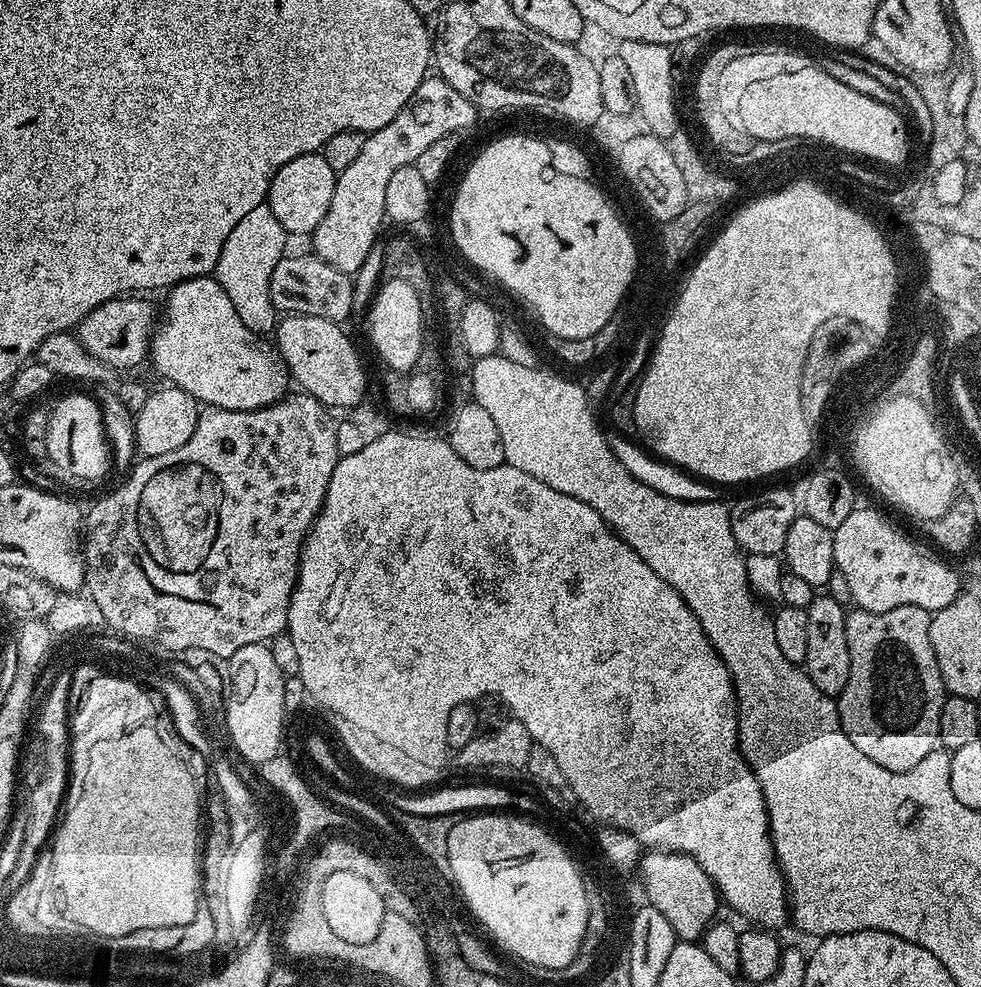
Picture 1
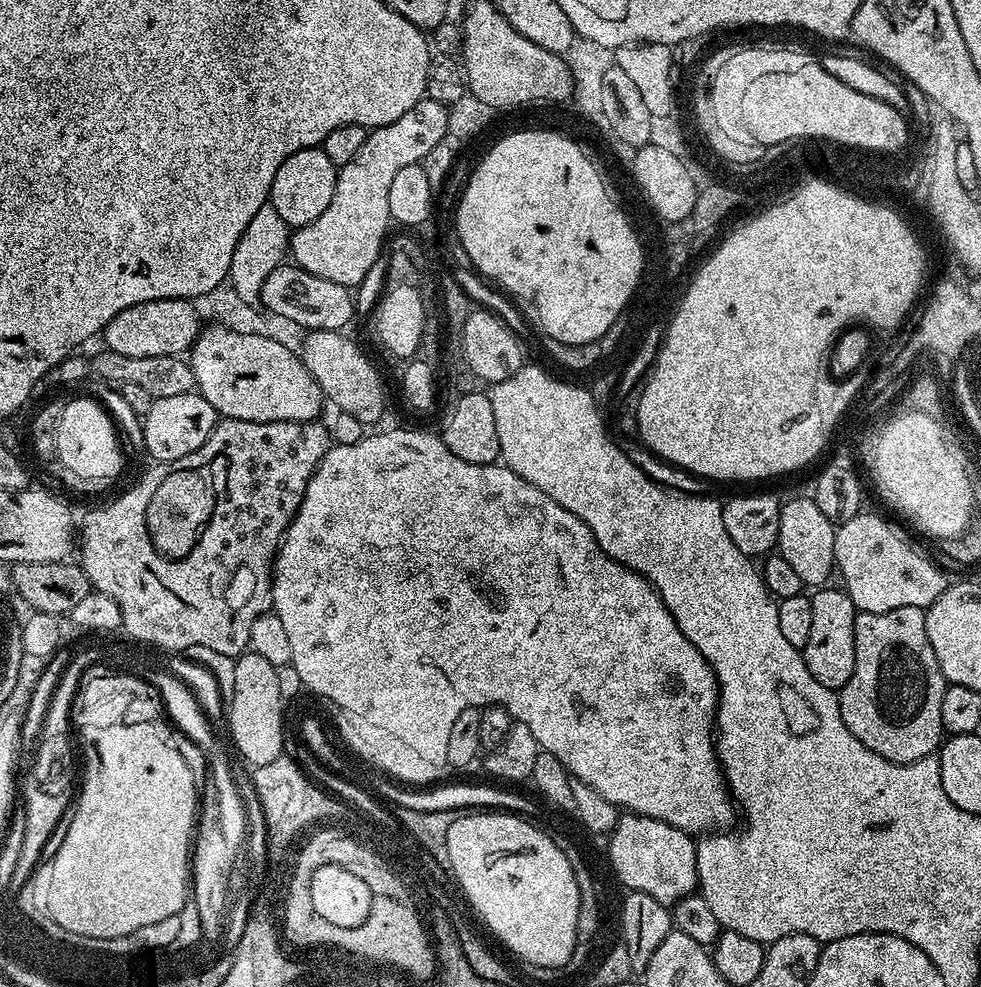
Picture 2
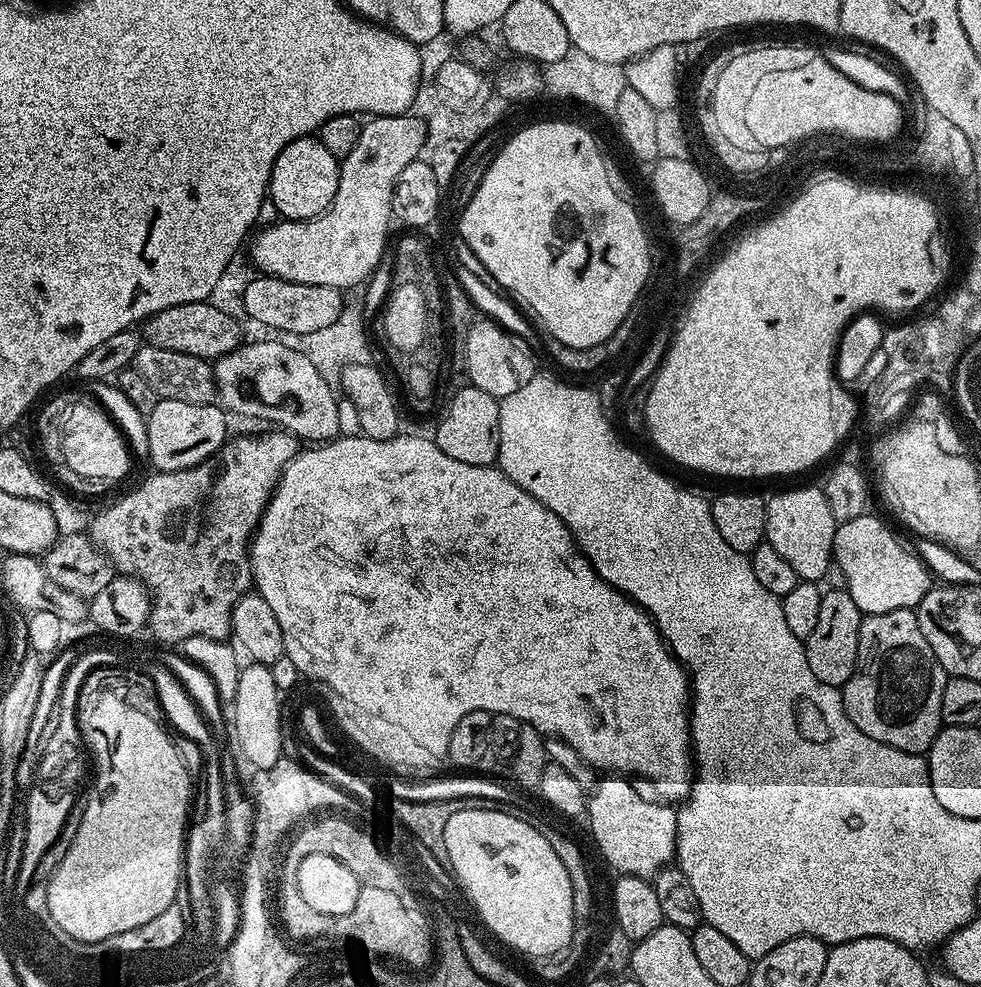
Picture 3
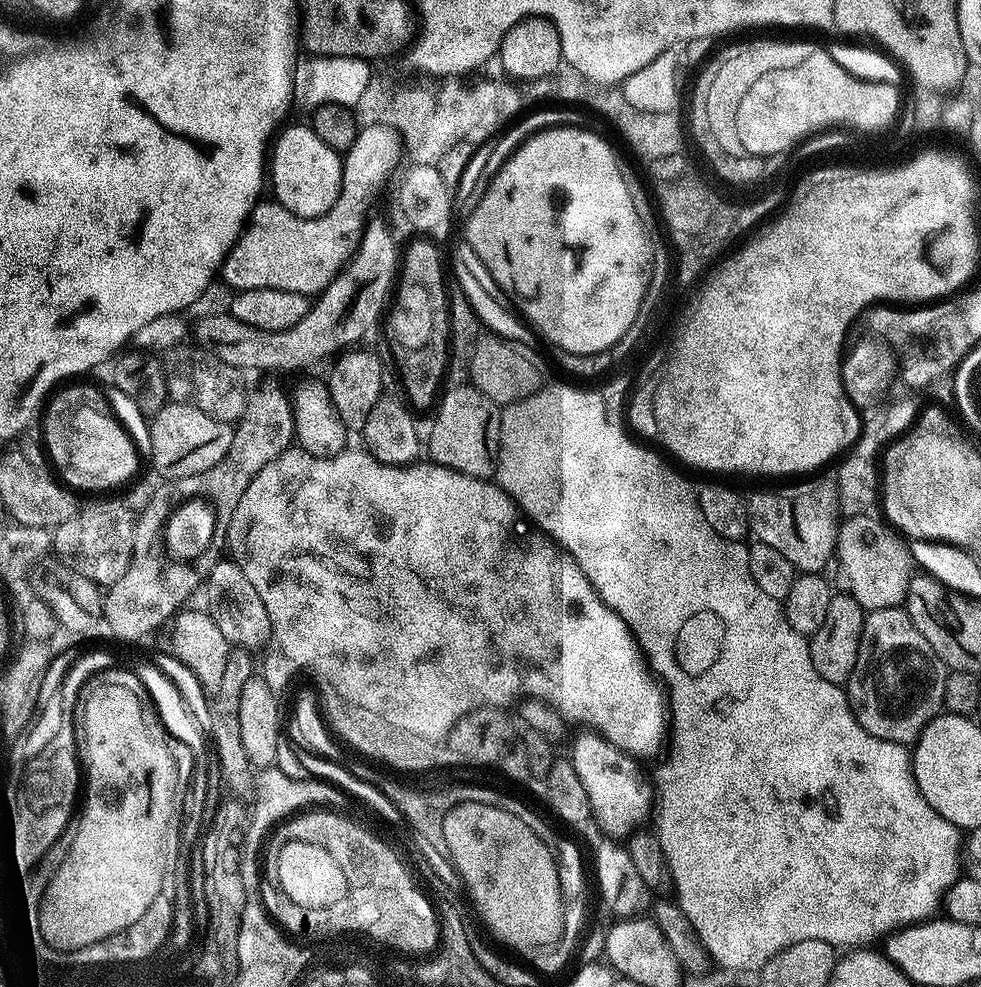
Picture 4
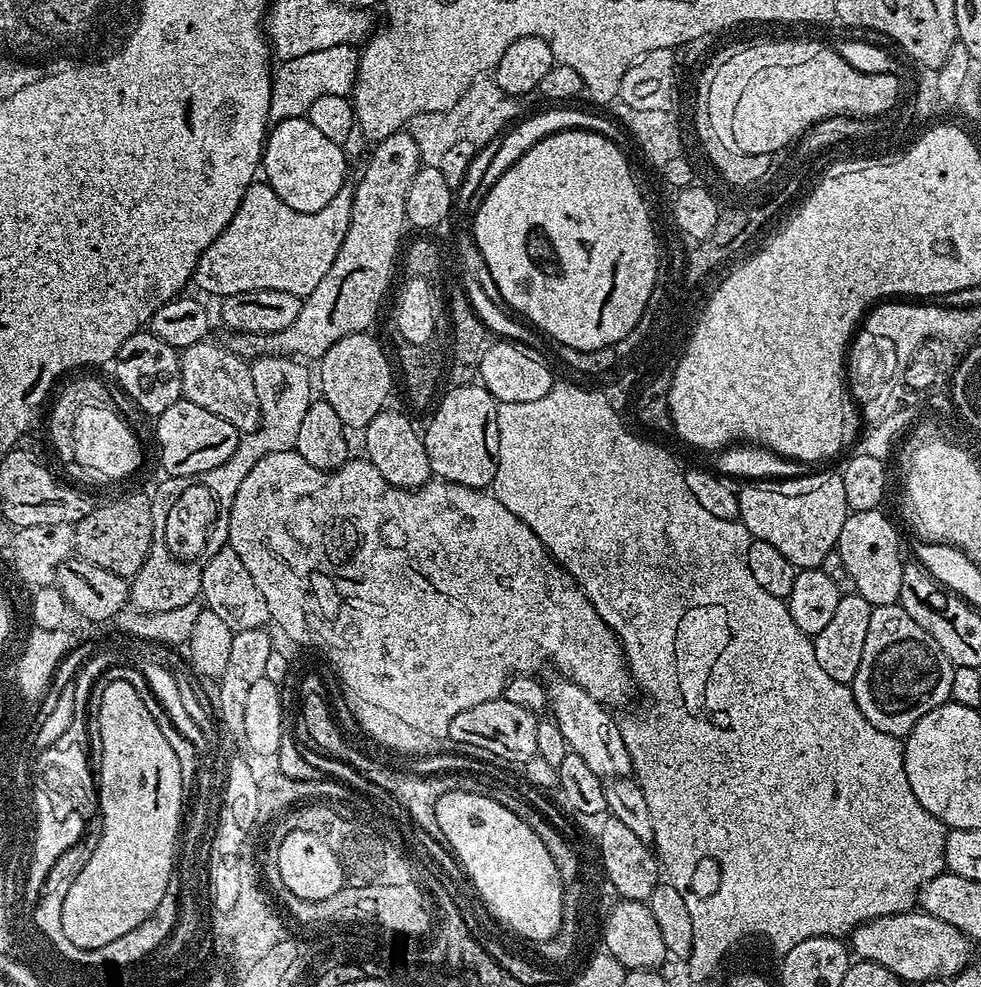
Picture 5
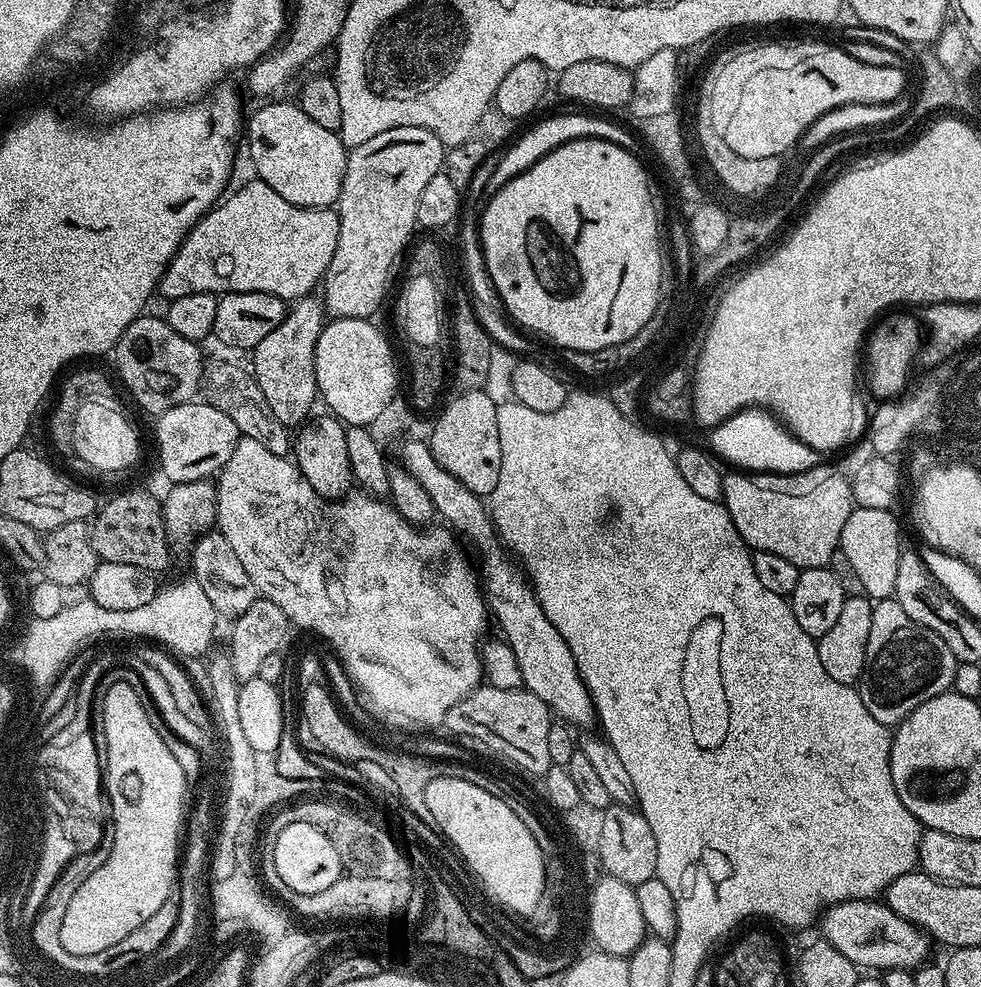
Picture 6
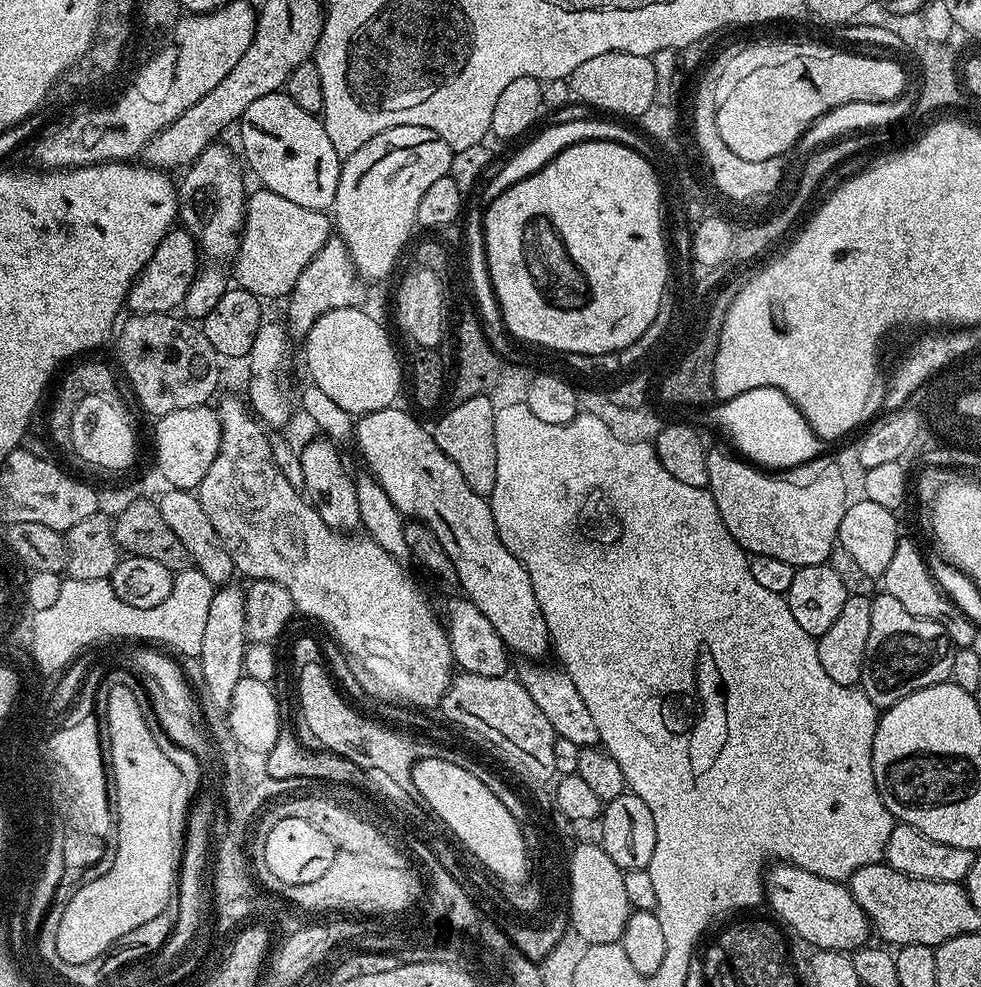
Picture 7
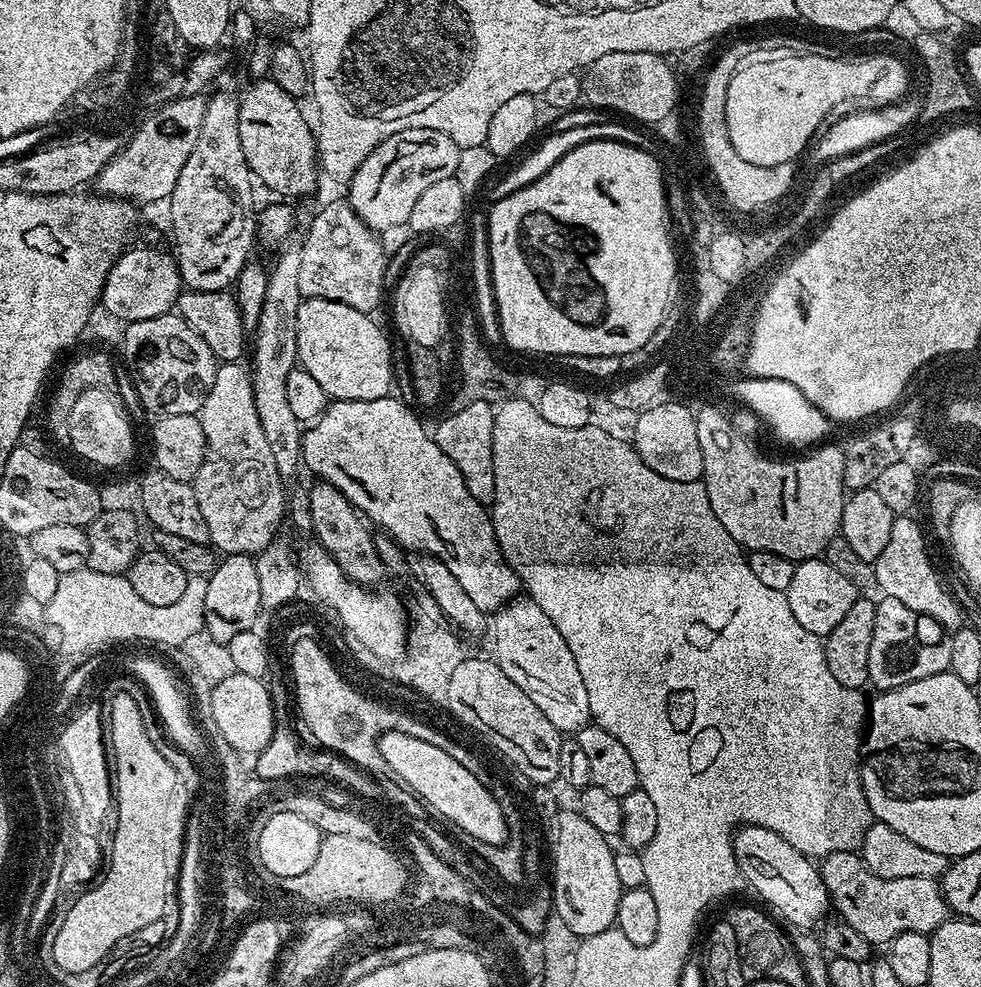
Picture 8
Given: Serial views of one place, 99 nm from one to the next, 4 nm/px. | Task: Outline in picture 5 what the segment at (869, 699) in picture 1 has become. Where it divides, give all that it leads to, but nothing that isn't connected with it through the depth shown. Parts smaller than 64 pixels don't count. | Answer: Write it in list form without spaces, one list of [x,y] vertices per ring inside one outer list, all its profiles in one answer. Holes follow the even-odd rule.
[[[899,602],[875,606],[870,614],[870,627],[866,630],[866,643],[862,645],[862,662],[858,662],[858,674],[854,674],[850,685],[854,702],[858,702],[858,710],[866,714],[866,722],[870,722],[876,732],[890,734],[893,738],[907,737],[916,723],[930,714],[930,710],[951,701],[953,667],[946,654],[942,654],[942,646],[938,646],[938,642],[934,642],[934,638],[930,638],[930,634],[906,614]]]

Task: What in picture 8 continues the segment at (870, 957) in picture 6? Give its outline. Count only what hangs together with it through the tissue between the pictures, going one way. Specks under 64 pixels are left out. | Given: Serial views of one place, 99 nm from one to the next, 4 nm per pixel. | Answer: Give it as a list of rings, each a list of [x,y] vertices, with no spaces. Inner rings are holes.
[[[745,824],[736,829],[732,838],[732,849],[747,887],[752,887],[765,900],[763,903],[785,925],[812,928],[816,923],[819,925],[825,919],[823,916],[830,912],[828,891],[821,882],[817,865],[809,857],[794,850],[794,846],[786,842],[786,838],[774,834],[774,830]]]

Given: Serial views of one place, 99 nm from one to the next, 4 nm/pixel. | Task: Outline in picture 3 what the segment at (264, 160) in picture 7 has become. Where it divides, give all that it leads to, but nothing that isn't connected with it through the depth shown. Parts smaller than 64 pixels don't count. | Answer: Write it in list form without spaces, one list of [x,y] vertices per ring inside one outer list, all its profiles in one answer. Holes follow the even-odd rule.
[[[315,135],[303,136],[278,158],[272,167],[272,177],[268,183],[268,196],[272,198],[279,215],[286,220],[309,220],[315,216],[321,216],[328,209],[334,194],[338,190],[338,178],[340,177],[340,160]]]

